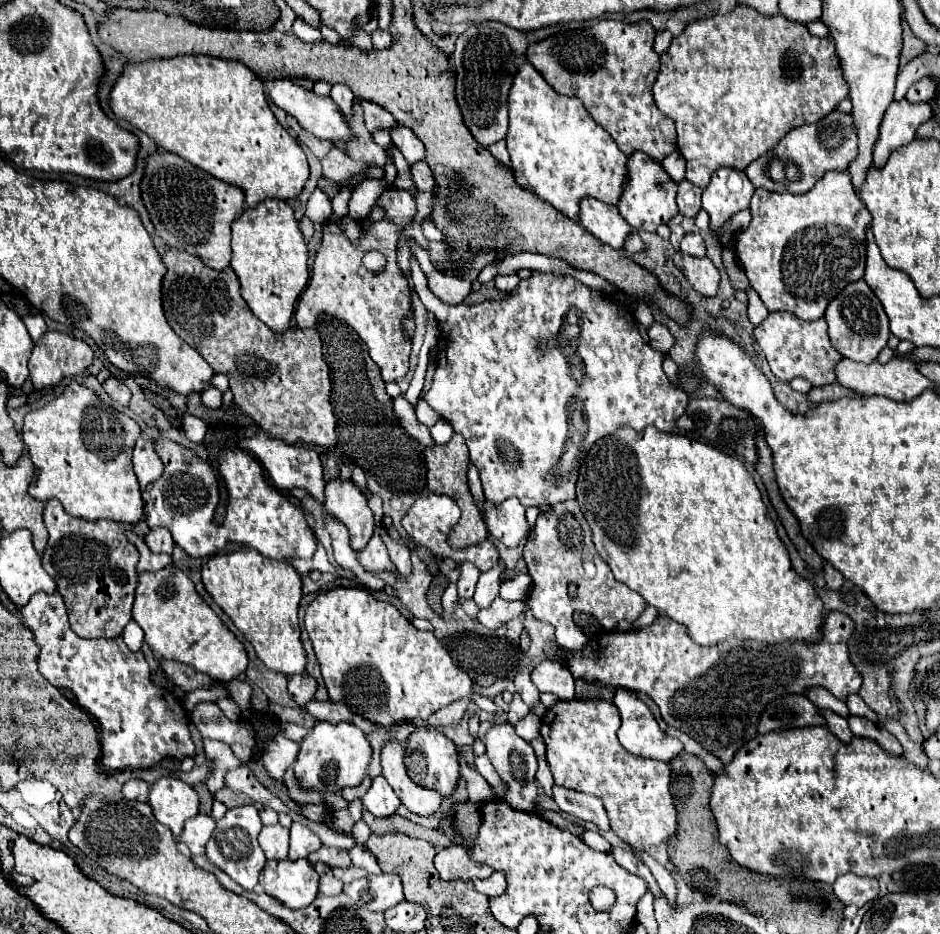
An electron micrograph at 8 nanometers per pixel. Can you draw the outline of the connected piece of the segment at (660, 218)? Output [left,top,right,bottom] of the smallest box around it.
[618,152,678,232]

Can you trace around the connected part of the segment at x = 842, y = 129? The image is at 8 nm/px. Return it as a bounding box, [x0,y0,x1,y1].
[746,110,858,192]

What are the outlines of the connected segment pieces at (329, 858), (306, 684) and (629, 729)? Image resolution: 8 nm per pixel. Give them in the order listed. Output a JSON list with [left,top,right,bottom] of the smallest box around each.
[[308,846,350,868],[288,672,316,708],[614,692,682,762]]

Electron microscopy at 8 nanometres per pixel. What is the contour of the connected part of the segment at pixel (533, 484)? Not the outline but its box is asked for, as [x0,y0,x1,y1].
[412,258,688,508]

